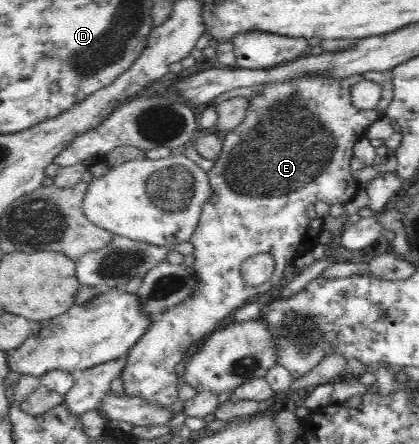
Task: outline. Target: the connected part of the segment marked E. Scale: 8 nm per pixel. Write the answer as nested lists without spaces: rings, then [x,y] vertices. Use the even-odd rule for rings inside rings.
[[[390,70],[388,72],[367,72],[350,78],[345,78],[344,80],[305,76],[300,79],[297,78],[283,82],[282,84],[267,84],[257,87],[257,89],[260,92],[256,97],[249,99],[249,105],[251,105],[251,107],[249,108],[249,111],[247,112],[247,115],[242,123],[240,123],[238,127],[234,127],[232,131],[222,135],[222,151],[220,151],[220,155],[214,163],[214,168],[208,172],[210,186],[213,190],[212,195],[210,195],[210,199],[206,201],[206,205],[204,205],[204,209],[202,209],[200,223],[198,223],[198,227],[196,227],[194,235],[190,237],[190,242],[194,244],[195,261],[193,262],[193,266],[194,274],[196,274],[196,289],[194,289],[194,291],[188,295],[188,299],[184,299],[184,301],[178,303],[176,307],[168,309],[168,311],[165,311],[160,318],[152,321],[150,328],[146,329],[146,333],[140,337],[140,339],[136,342],[136,345],[133,345],[132,349],[127,353],[127,361],[121,373],[120,378],[123,383],[125,395],[130,397],[138,397],[138,395],[140,395],[142,399],[147,399],[147,401],[150,403],[157,403],[160,407],[163,407],[163,409],[171,409],[174,402],[178,401],[178,384],[180,384],[180,382],[178,381],[178,377],[176,377],[174,372],[176,365],[178,365],[180,361],[185,361],[187,355],[193,351],[194,346],[204,339],[204,337],[220,330],[222,328],[222,323],[226,321],[230,315],[234,315],[237,309],[246,305],[245,302],[247,299],[252,298],[254,295],[256,295],[256,293],[264,293],[264,291],[272,289],[272,287],[284,277],[282,274],[284,268],[287,265],[294,264],[294,261],[300,257],[303,252],[311,250],[317,243],[318,237],[322,232],[323,218],[318,218],[318,215],[314,210],[314,205],[316,205],[318,201],[327,203],[330,206],[334,203],[342,203],[344,201],[348,203],[354,199],[356,195],[358,195],[359,191],[361,191],[363,186],[356,179],[354,179],[354,171],[351,169],[350,165],[350,159],[352,159],[354,155],[354,153],[352,153],[352,148],[354,147],[356,141],[360,141],[360,139],[366,136],[366,131],[370,126],[372,126],[372,123],[386,117],[385,113],[388,109],[388,105],[390,105],[392,102],[394,94],[393,76]],[[365,80],[378,83],[378,85],[382,86],[382,99],[380,99],[380,103],[378,103],[378,107],[376,107],[376,109],[357,110],[357,108],[352,104],[352,87]],[[258,253],[269,253],[272,255],[275,261],[275,270],[272,277],[268,281],[265,281],[258,287],[254,287],[246,283],[246,280],[240,273],[240,267],[243,261],[246,261],[246,259]]]

